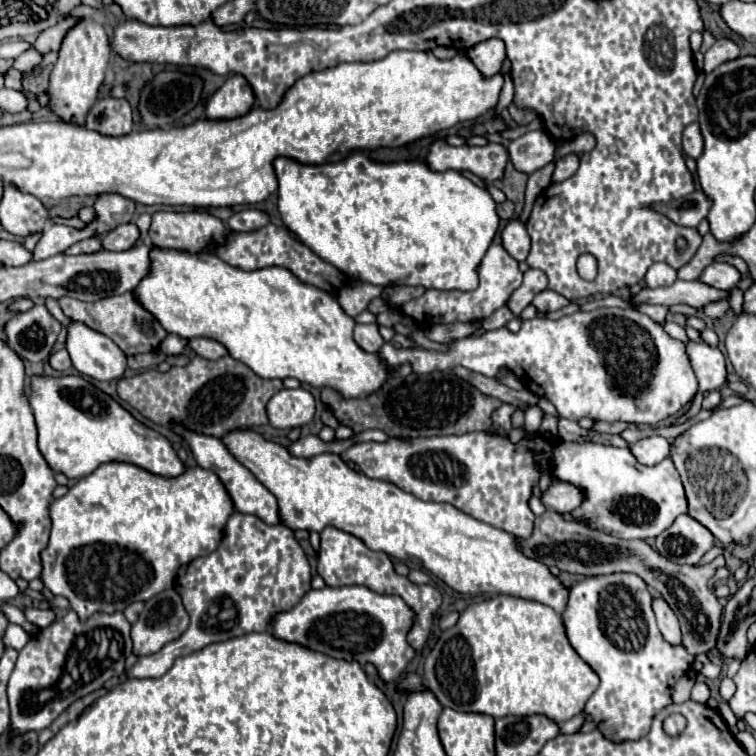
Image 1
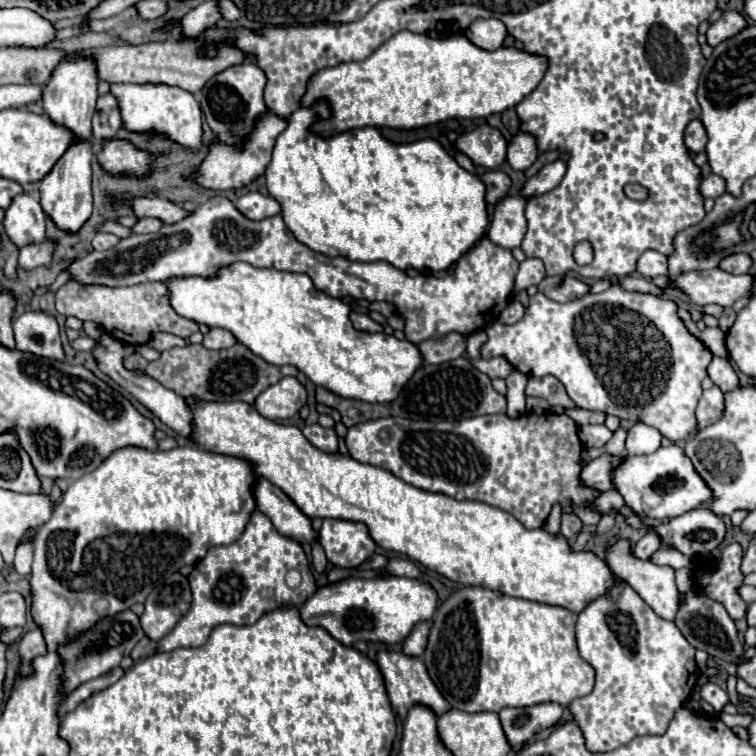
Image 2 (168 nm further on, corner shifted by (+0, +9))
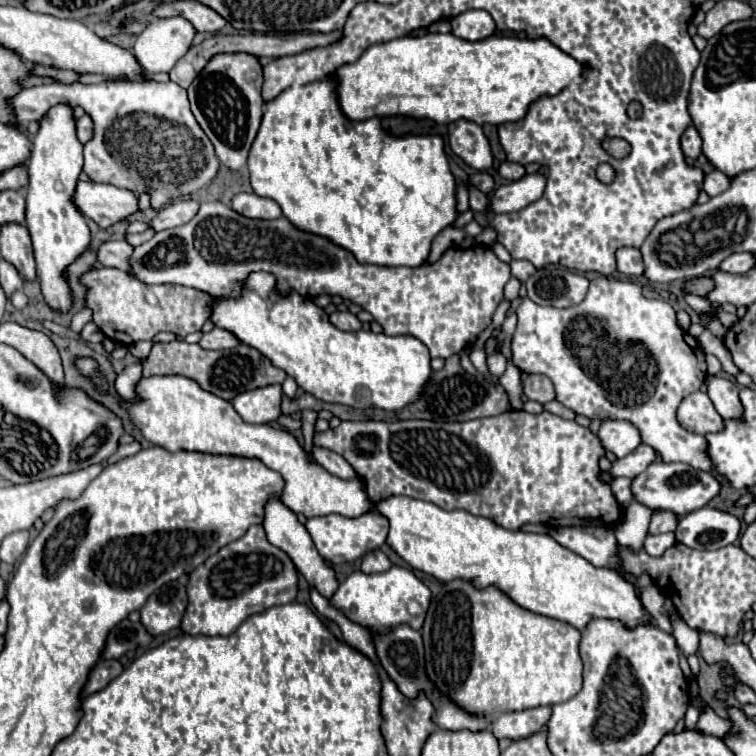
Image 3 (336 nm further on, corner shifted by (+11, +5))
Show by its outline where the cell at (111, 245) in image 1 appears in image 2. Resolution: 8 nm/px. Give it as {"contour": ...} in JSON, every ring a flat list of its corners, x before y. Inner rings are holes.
{"contour":[[142,218,132,230,134,234,148,234,148,232,158,232,164,224,160,224,160,220,156,218]]}

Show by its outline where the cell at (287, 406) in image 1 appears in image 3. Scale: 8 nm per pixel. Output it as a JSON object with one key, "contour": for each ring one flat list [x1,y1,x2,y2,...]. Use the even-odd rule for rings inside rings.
{"contour":[[271,384,265,388,241,392,233,398,233,406,239,416,249,424,269,424,281,416,281,384]]}

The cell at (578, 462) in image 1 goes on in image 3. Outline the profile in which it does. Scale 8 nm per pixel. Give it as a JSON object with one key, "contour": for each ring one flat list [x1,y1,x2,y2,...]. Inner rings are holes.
{"contour":[[655,460,647,466,645,472,631,480,631,492,637,502,651,510,669,510,677,516,683,516,697,508,703,508,711,498,715,498,719,494,719,482,711,472,695,470,689,464]]}

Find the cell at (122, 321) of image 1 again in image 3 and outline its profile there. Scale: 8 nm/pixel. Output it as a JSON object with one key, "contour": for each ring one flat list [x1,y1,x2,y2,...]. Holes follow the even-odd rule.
{"contour":[[117,268,89,270,81,276,81,284,87,288,85,304,93,312,93,324,107,338,125,346,151,340,159,332,173,332,177,338,185,338,189,332,201,330,209,318,209,302,213,300,207,292,177,284,149,286]]}

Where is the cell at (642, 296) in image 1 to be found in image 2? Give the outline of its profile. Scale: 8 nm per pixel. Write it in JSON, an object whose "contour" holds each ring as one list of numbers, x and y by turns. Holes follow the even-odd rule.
{"contour":[[712,268,704,272,686,272,672,282,682,288,690,300,696,306,706,306,706,304,720,304,720,306,732,306,738,298,752,296,752,284,754,276,752,274,730,274,724,272,722,268]]}

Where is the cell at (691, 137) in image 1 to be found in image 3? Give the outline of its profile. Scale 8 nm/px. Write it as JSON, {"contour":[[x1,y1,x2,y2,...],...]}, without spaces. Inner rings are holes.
{"contour":[[689,126,683,132,683,136,681,136,681,148,683,148,683,154,689,156,689,158,697,158,701,154,701,136,695,130,695,126]]}

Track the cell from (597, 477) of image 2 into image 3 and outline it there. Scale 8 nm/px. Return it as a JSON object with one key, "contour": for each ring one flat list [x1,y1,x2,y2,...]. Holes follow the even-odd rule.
{"contour":[[641,444,629,456,615,460,607,472,599,472,599,480,605,484,611,484,615,478,621,478,621,476,633,478,633,476,641,474,653,460,655,460,655,450,647,444]]}

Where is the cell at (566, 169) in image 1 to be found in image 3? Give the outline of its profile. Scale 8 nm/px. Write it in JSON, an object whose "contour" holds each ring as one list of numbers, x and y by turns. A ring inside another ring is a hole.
{"contour":[[527,174,521,180,503,184,495,190,489,202,489,210,495,214,501,212,515,212,531,202,539,200,545,190,545,176,543,174]]}

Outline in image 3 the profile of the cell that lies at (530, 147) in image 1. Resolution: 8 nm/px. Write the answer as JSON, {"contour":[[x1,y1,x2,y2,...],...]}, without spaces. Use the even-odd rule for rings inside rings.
{"contour":[[505,160,505,162,499,166,499,174,501,174,503,178,507,178,507,180,519,180,519,178,525,176,525,168,523,168,521,164,517,164,517,162]]}

